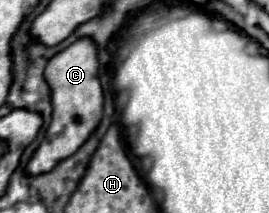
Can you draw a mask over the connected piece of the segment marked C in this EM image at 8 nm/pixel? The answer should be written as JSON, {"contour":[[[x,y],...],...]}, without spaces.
{"contour":[[[80,38],[66,50],[58,52],[44,68],[44,78],[50,86],[50,102],[52,102],[52,122],[46,130],[46,136],[40,148],[34,152],[26,166],[26,174],[38,176],[50,172],[58,162],[70,158],[92,134],[92,130],[102,120],[102,88],[96,80],[98,74],[98,58],[96,46],[90,38]]]}

